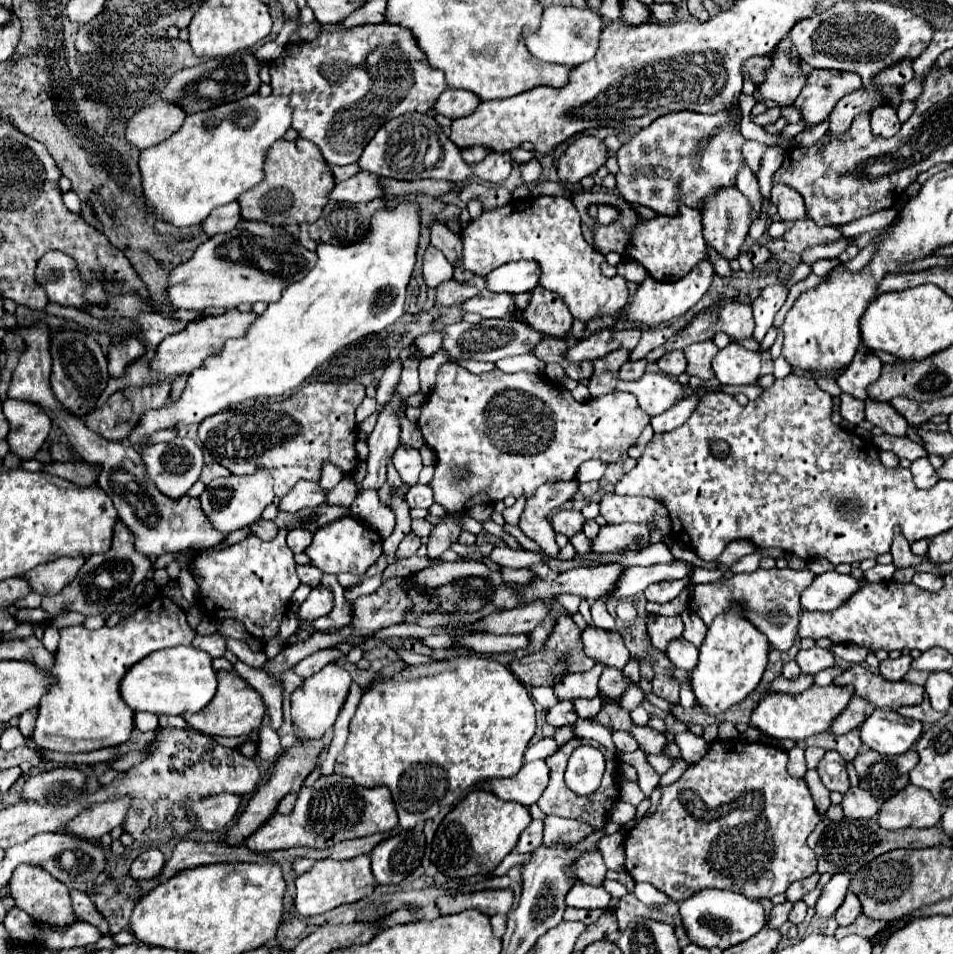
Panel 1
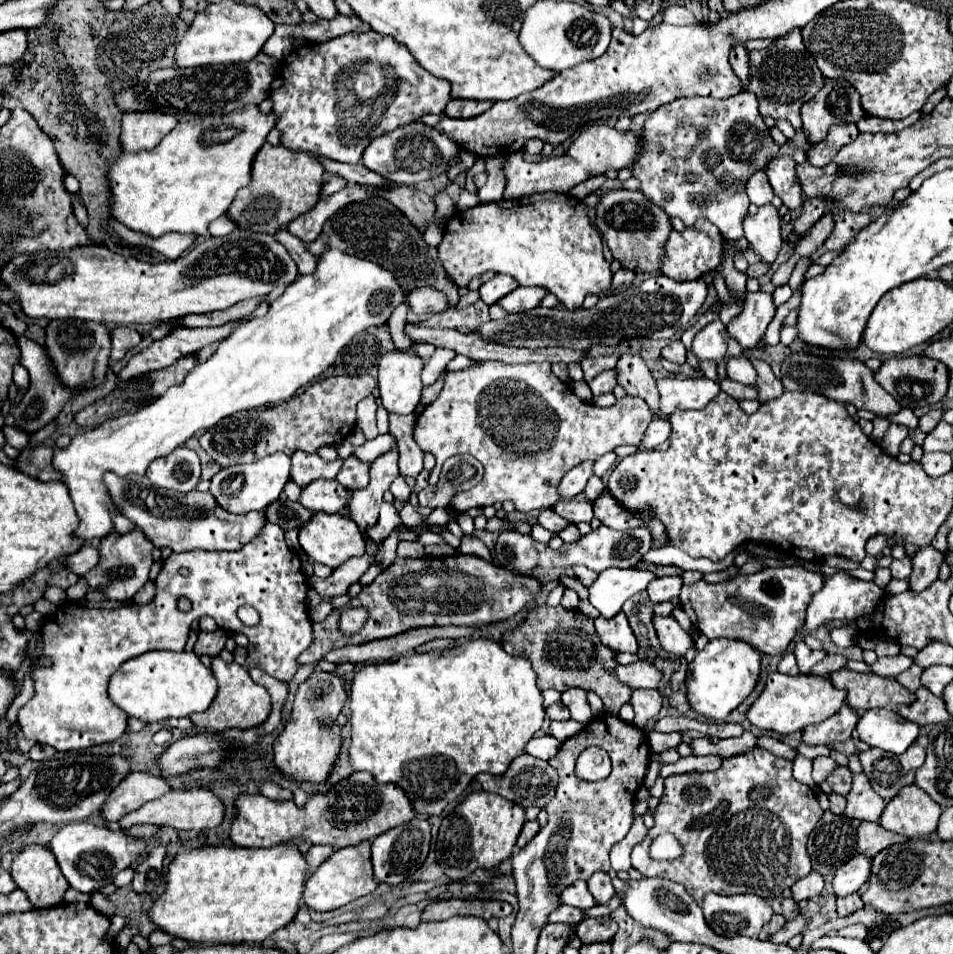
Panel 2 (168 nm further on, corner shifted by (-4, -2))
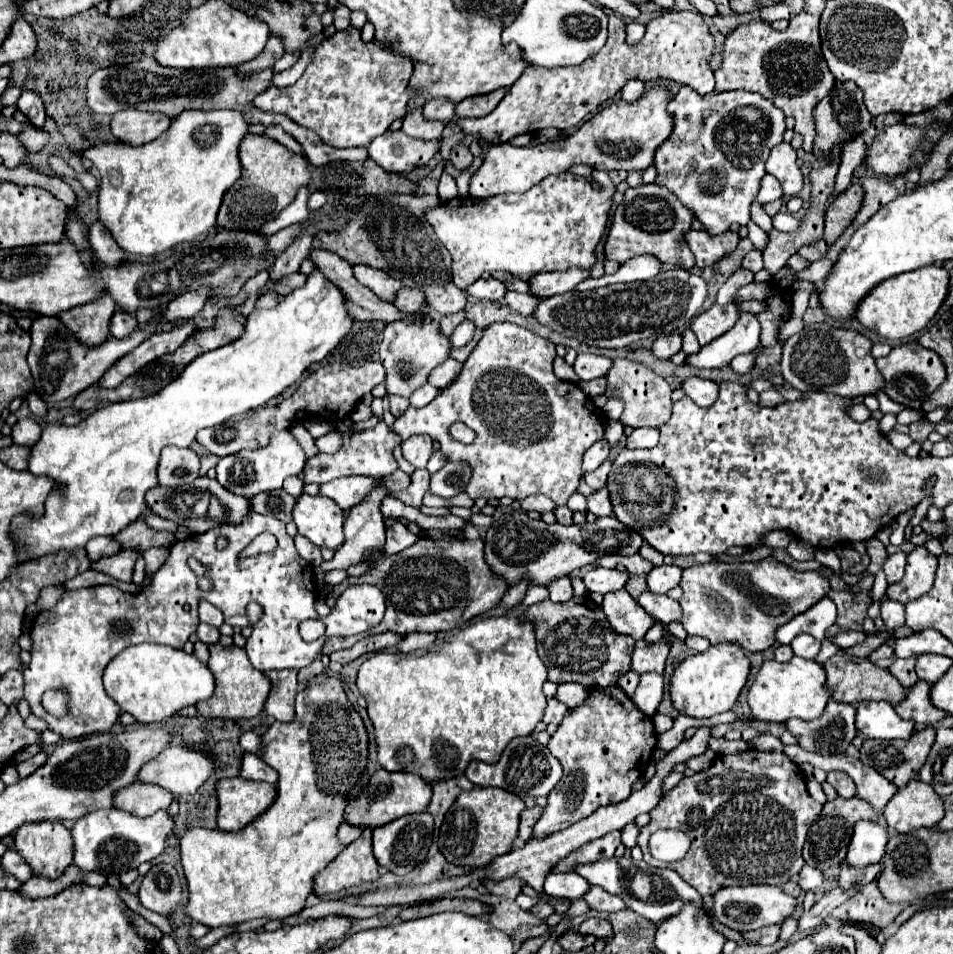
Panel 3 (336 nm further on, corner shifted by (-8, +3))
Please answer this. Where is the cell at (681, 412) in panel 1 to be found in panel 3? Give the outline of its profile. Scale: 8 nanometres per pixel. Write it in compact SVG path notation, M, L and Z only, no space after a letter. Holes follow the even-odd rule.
M634 428L626 438L626 448L652 448L658 442L658 430L652 428Z

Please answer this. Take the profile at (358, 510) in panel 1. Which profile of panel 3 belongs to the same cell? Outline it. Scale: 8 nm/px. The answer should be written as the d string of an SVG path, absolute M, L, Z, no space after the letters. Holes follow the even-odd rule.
M416 469L411 475L411 479L412 482L406 490L396 492L391 496L396 496L402 502L408 502L413 507L420 508L422 506L422 497L429 488L430 473L427 469Z

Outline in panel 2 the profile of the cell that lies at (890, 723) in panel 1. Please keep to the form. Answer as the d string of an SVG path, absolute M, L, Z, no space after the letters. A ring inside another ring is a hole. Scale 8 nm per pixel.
M870 709L860 717L856 731L860 741L868 743L870 747L898 755L916 741L920 725L902 719L902 715L892 709Z

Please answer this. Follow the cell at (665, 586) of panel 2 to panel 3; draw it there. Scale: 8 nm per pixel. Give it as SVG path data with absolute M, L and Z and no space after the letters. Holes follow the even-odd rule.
M656 566L648 574L648 588L654 594L666 594L670 588L678 586L682 568L678 566Z

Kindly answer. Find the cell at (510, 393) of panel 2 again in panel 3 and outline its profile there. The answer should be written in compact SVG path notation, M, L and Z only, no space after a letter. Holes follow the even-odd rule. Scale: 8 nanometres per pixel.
M496 322L484 330L478 346L470 352L458 378L440 390L440 394L424 408L408 406L392 426L396 434L410 438L412 434L428 434L432 440L440 442L440 450L448 454L448 460L468 462L472 468L472 478L466 492L470 498L502 498L510 496L514 500L526 498L530 494L544 494L552 498L556 506L564 506L568 498L576 492L582 478L582 454L592 442L604 438L604 414L594 402L578 388L578 384L562 382L552 372L552 362L556 358L554 344L532 330L510 322ZM452 422L464 422L478 436L472 444L462 444L450 436Z

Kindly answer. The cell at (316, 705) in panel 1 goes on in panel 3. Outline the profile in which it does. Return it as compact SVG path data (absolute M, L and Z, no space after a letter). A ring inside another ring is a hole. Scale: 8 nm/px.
M322 674L312 678L308 688L296 696L296 720L290 724L274 722L262 736L264 752L260 756L278 772L276 798L272 806L268 806L256 820L246 824L244 830L222 832L190 828L180 840L182 866L190 890L186 914L194 922L210 928L242 924L254 918L286 918L298 914L306 906L306 896L314 886L314 876L344 850L336 832L348 804L346 794L362 778L368 764L366 726L360 714L348 702L342 680L334 676Z

